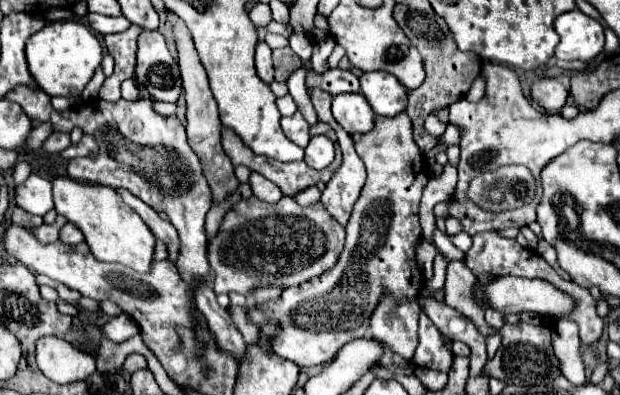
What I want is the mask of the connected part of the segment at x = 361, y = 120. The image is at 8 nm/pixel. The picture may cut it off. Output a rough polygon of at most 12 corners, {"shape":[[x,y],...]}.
{"shape":[[360,93],[332,101],[334,119],[352,135],[374,127],[376,113]]}

